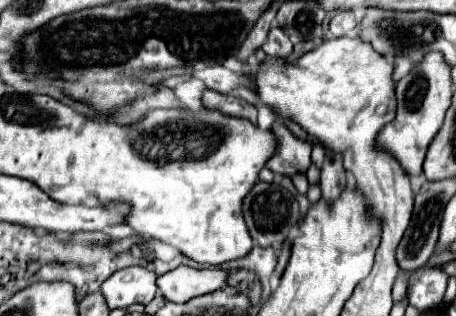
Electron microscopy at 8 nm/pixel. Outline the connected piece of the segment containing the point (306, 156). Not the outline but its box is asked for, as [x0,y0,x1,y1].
[266,120,310,176]

